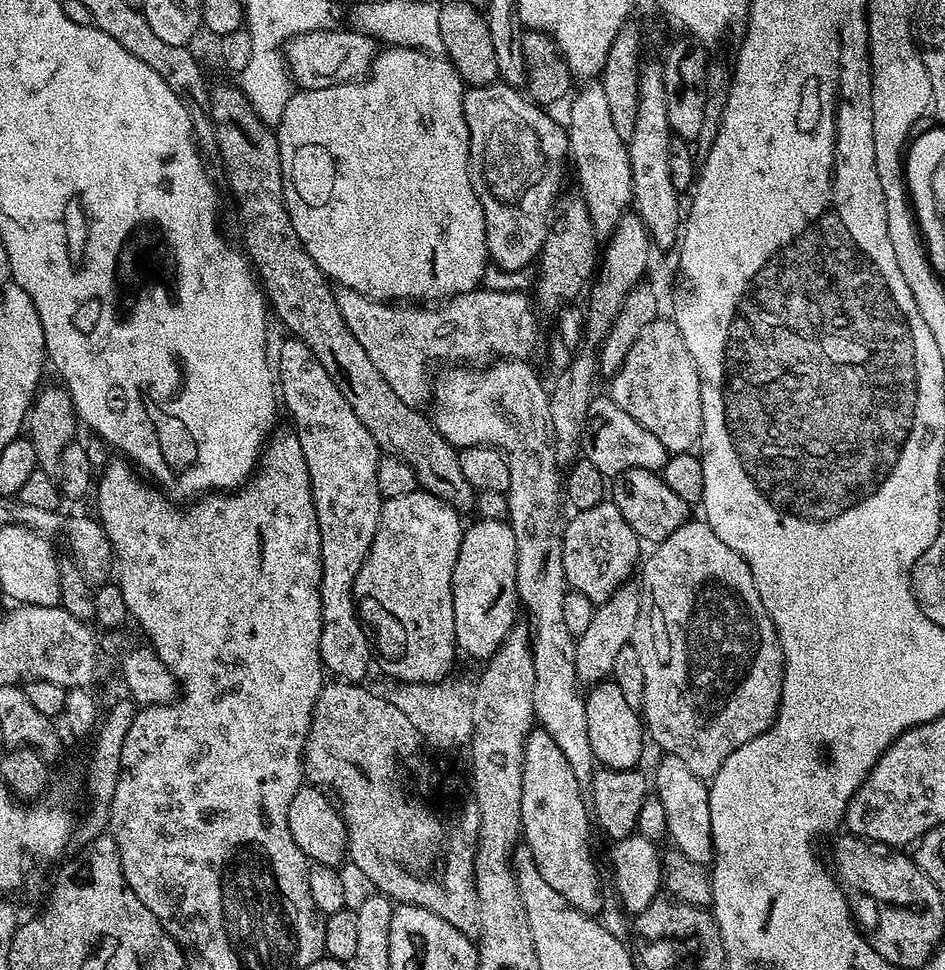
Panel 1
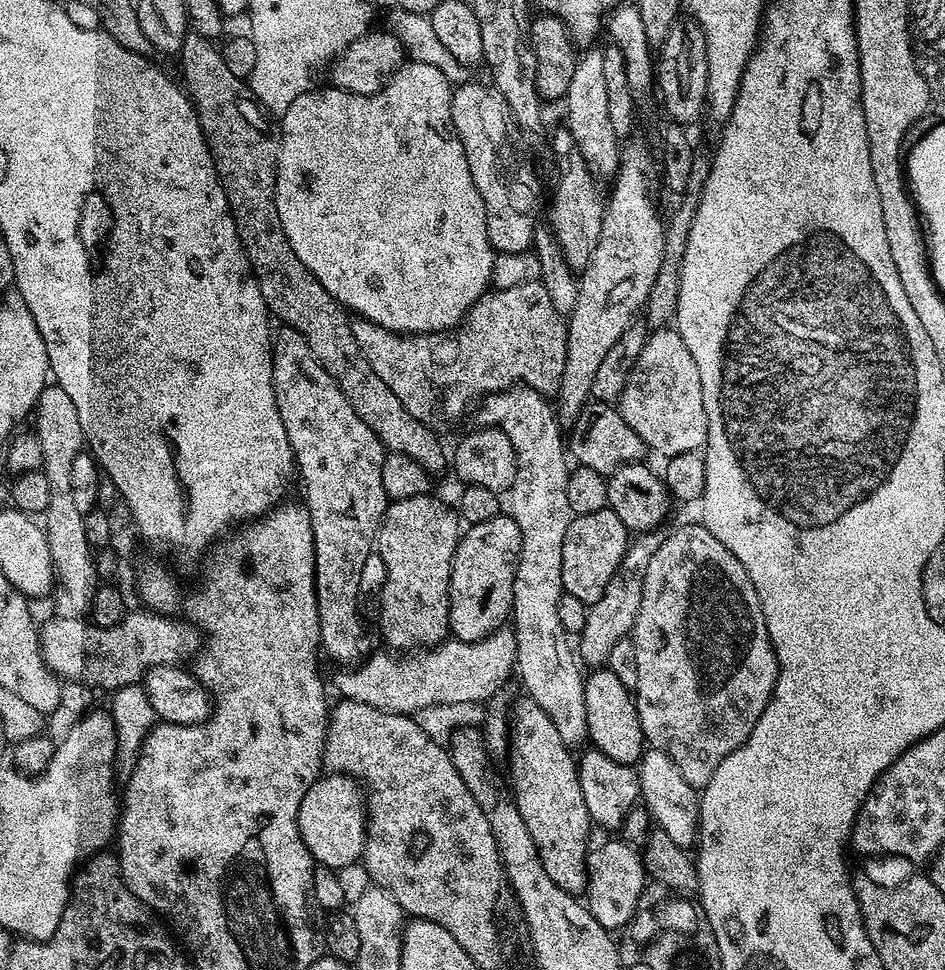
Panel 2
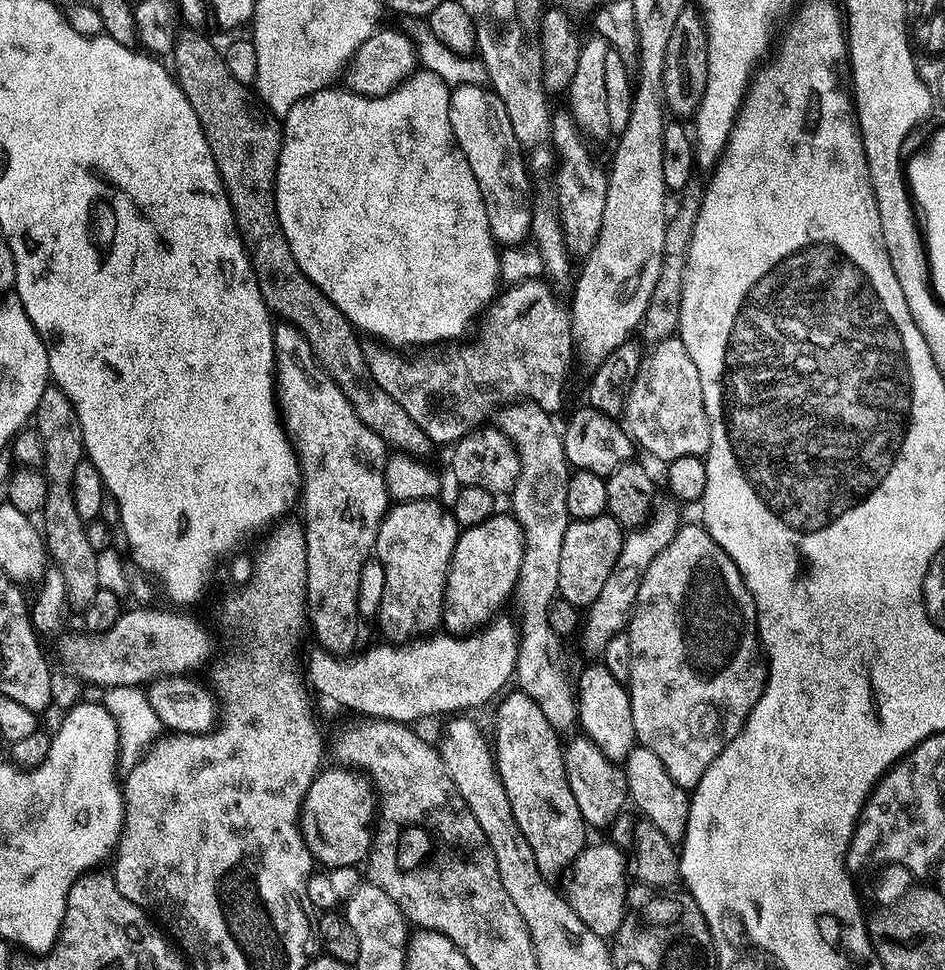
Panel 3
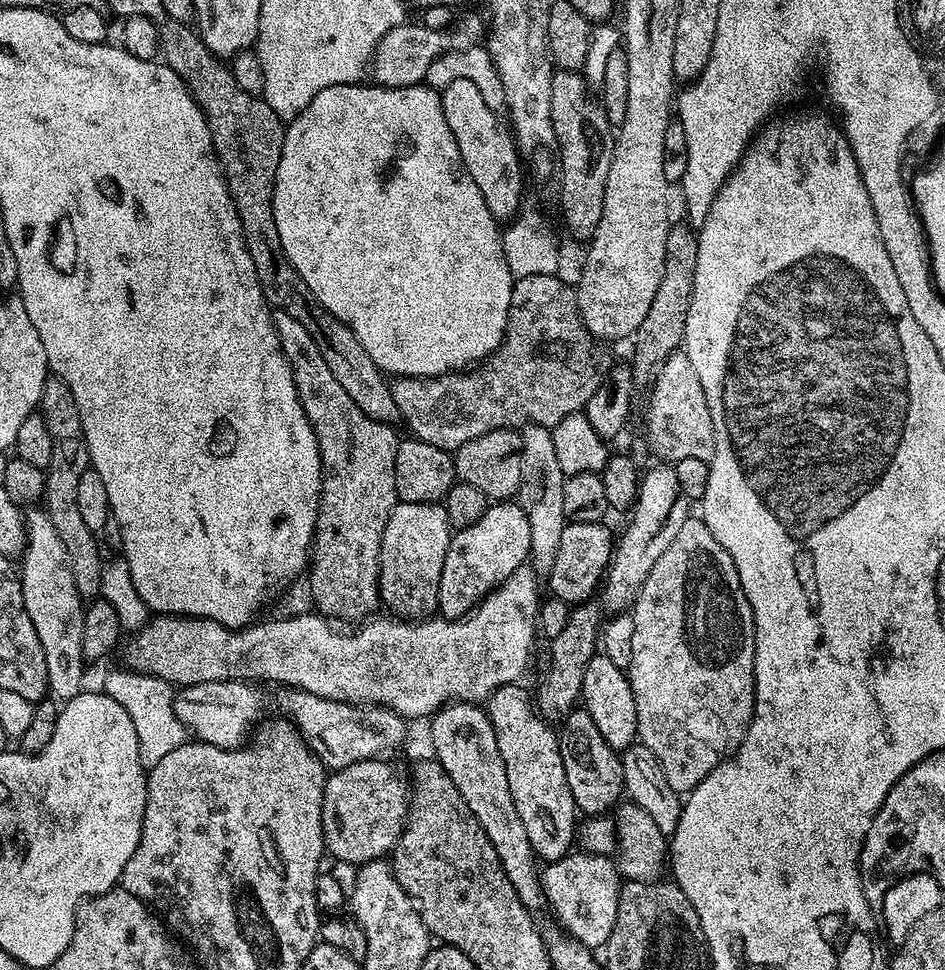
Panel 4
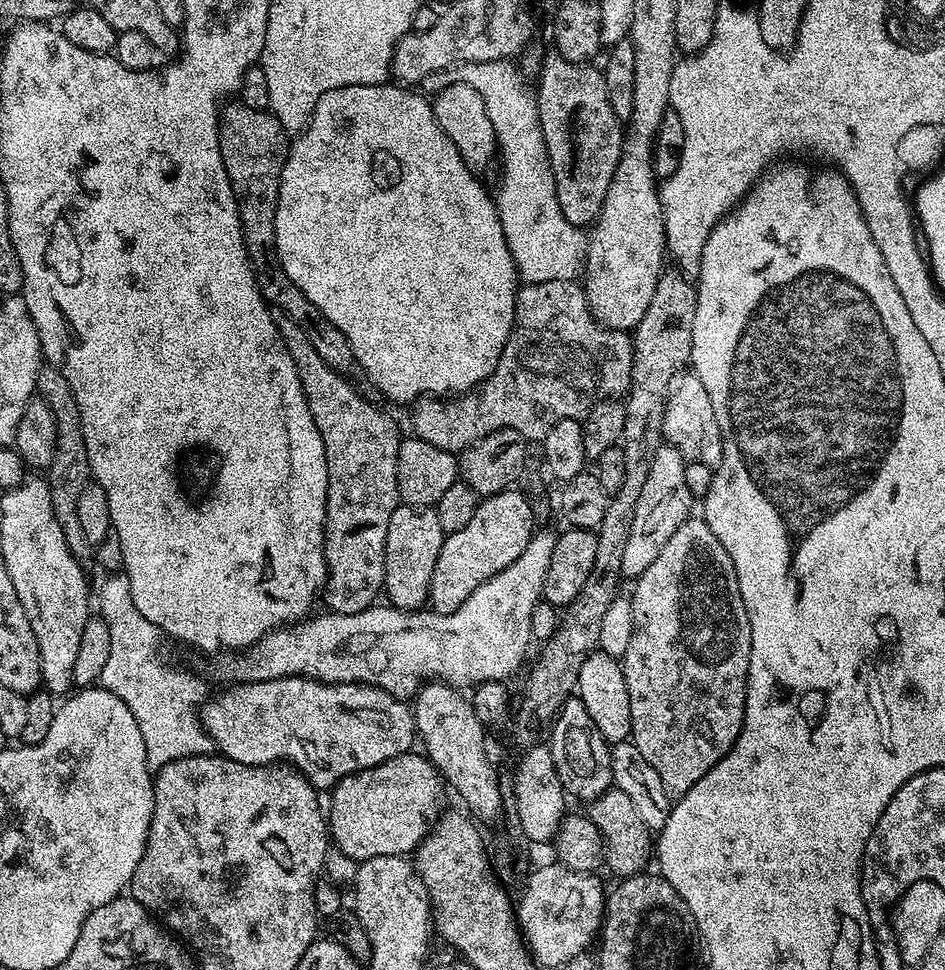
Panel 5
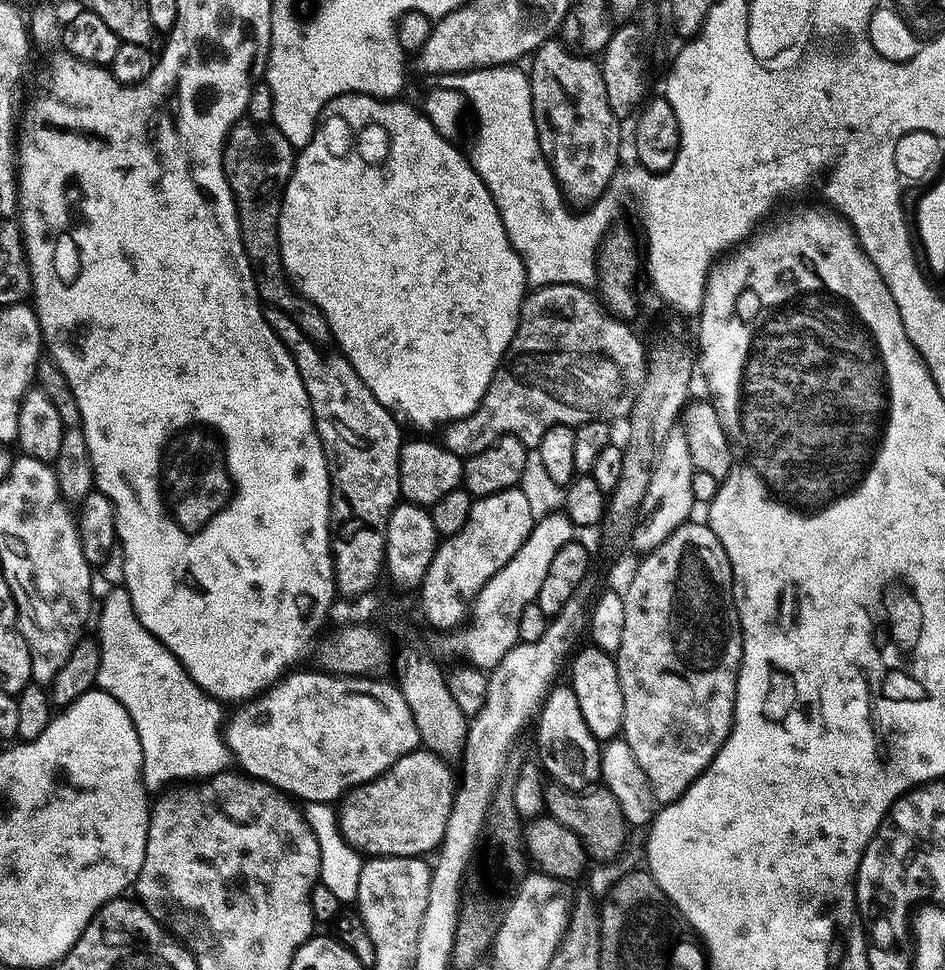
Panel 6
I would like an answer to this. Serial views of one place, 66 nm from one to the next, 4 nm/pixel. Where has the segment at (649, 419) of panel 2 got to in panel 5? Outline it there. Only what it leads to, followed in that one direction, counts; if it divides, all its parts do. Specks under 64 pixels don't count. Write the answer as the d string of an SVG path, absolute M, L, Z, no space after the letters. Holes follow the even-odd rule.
M682 370L672 379L672 387L668 390L668 400L664 403L664 417L660 427L663 439L671 447L678 449L685 461L697 460L715 469L722 462L722 434L718 430L718 418L714 418L714 406L710 406L710 394L706 394L706 386L691 370Z

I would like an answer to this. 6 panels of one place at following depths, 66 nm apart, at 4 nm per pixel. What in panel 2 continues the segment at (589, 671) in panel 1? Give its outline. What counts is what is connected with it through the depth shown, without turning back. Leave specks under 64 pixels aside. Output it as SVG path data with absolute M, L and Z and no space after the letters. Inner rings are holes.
M656 530L639 533L629 543L618 570L614 570L614 578L606 582L602 598L587 605L586 626L578 633L578 656L589 669L607 665L614 642L625 639L636 625L638 606L642 606L642 582L646 578L646 566L650 566L650 558L654 558L654 550L658 550L661 539L661 533Z

